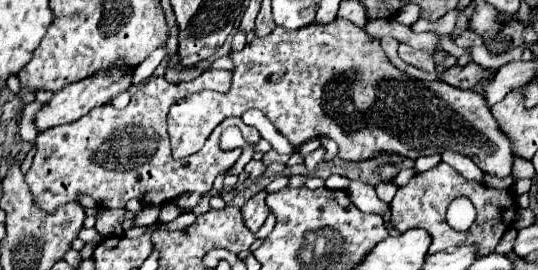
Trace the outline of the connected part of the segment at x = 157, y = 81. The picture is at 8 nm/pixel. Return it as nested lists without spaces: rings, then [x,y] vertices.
[[[205,70],[195,80],[177,82],[177,84],[167,82],[165,78],[151,78],[149,82],[145,82],[145,86],[141,86],[131,96],[131,102],[123,110],[117,110],[111,104],[105,104],[105,106],[93,108],[91,112],[87,112],[77,122],[63,124],[63,126],[57,126],[57,128],[51,128],[47,132],[37,134],[37,140],[35,140],[37,152],[35,152],[35,158],[33,158],[33,164],[31,164],[29,172],[25,174],[25,182],[31,190],[31,194],[35,196],[37,204],[43,210],[51,212],[51,210],[55,210],[57,206],[61,206],[65,202],[77,200],[79,192],[85,192],[85,194],[93,196],[93,200],[99,204],[99,208],[123,208],[125,202],[131,200],[131,198],[137,198],[137,200],[141,200],[149,206],[163,206],[163,204],[173,202],[177,196],[187,194],[187,192],[199,192],[199,194],[209,192],[213,188],[215,176],[221,170],[231,168],[237,162],[237,158],[241,156],[239,148],[231,150],[231,152],[221,152],[219,150],[217,142],[219,142],[221,132],[229,126],[237,126],[243,132],[245,142],[251,144],[251,146],[255,146],[261,140],[261,134],[257,132],[257,128],[247,126],[241,118],[227,118],[215,128],[215,134],[209,136],[209,140],[205,142],[205,146],[197,154],[175,160],[171,156],[171,148],[169,148],[169,140],[167,140],[167,112],[169,112],[169,106],[177,98],[185,98],[187,94],[193,94],[201,90],[228,92],[231,87],[231,76],[231,72],[227,72],[227,70]]]

